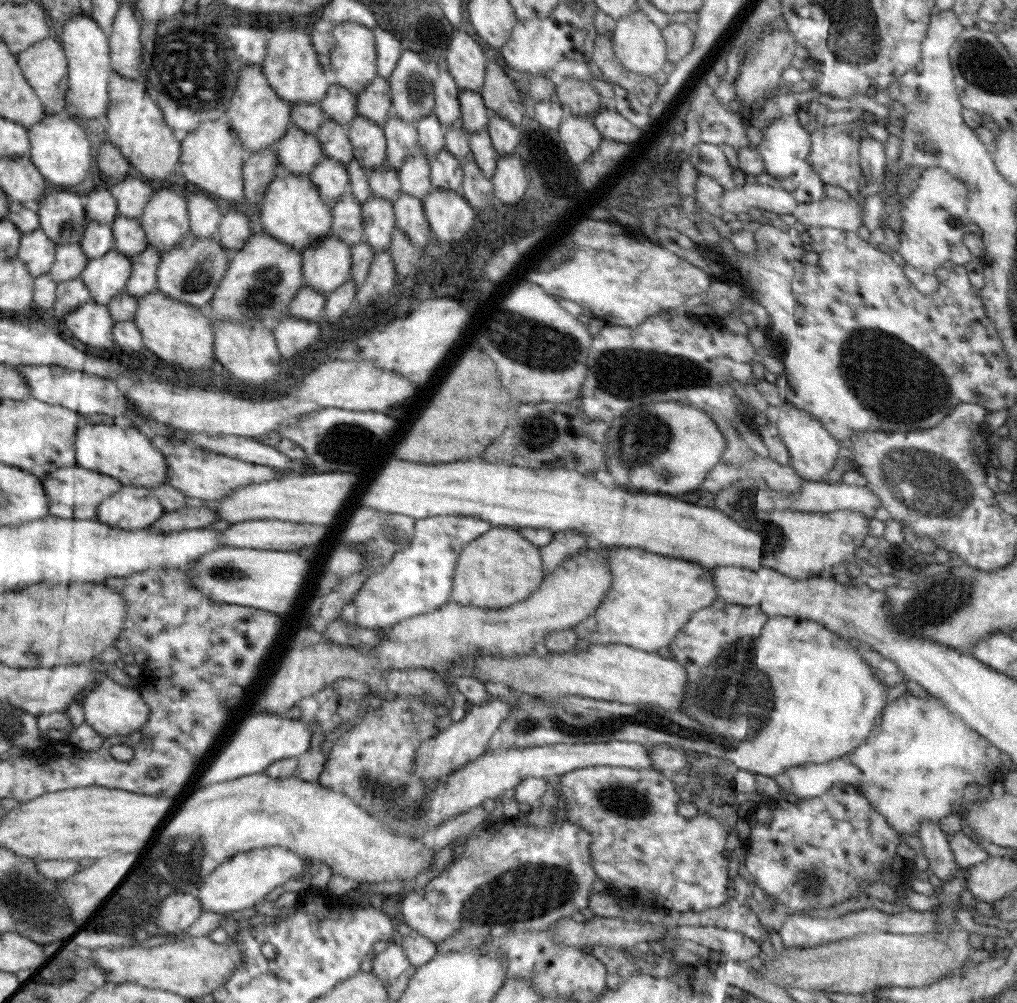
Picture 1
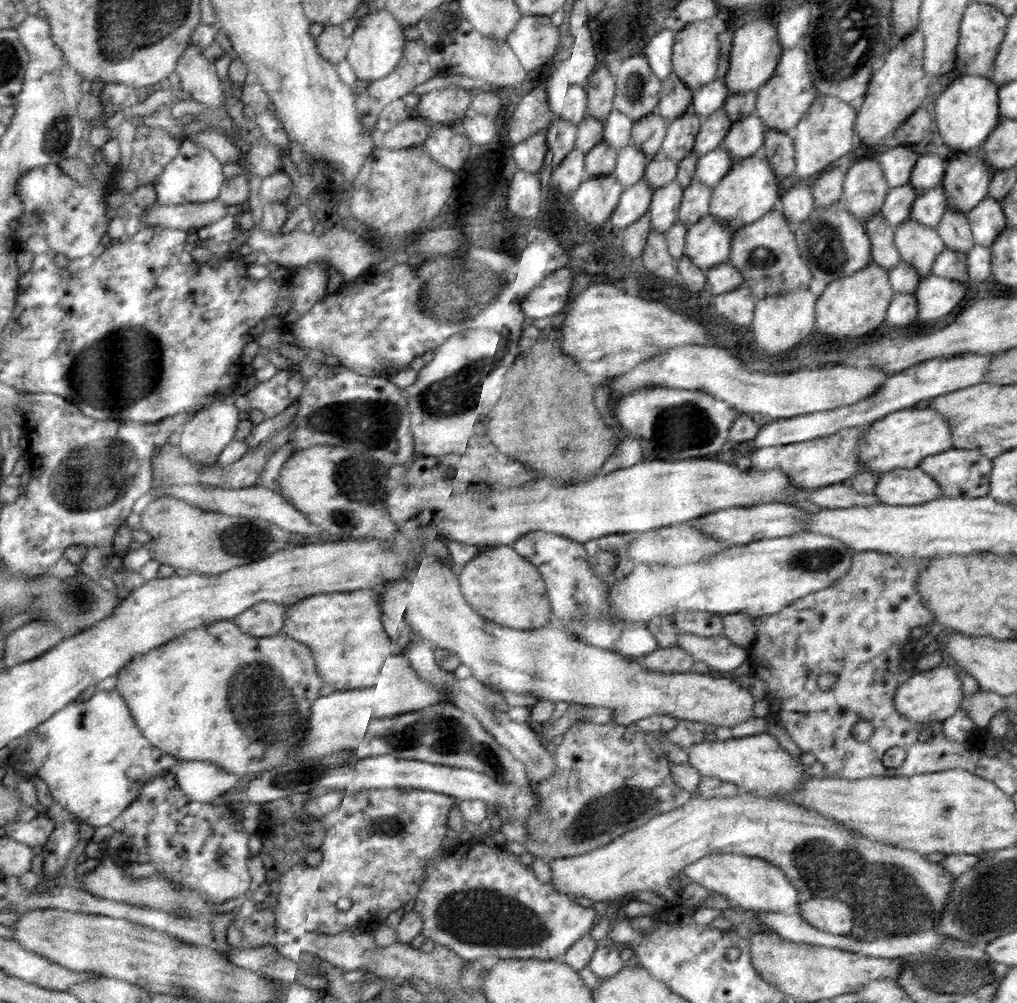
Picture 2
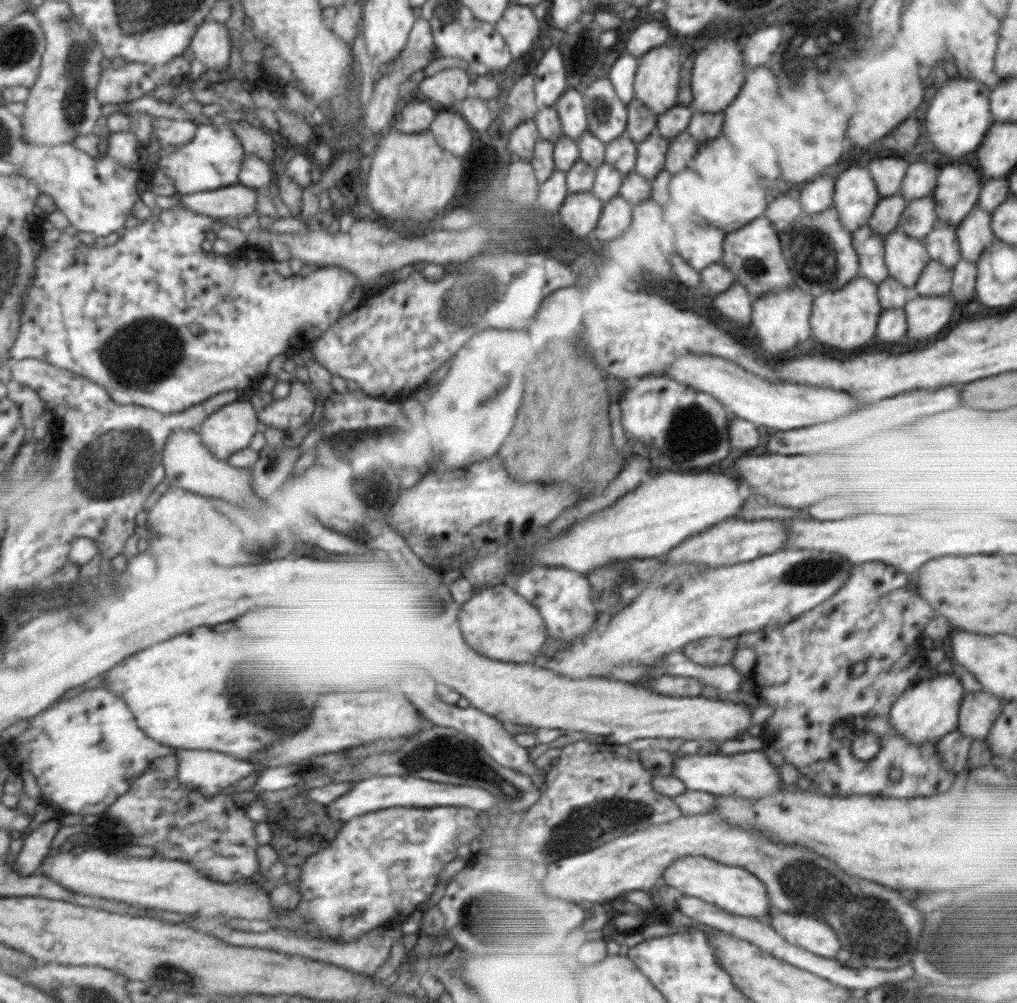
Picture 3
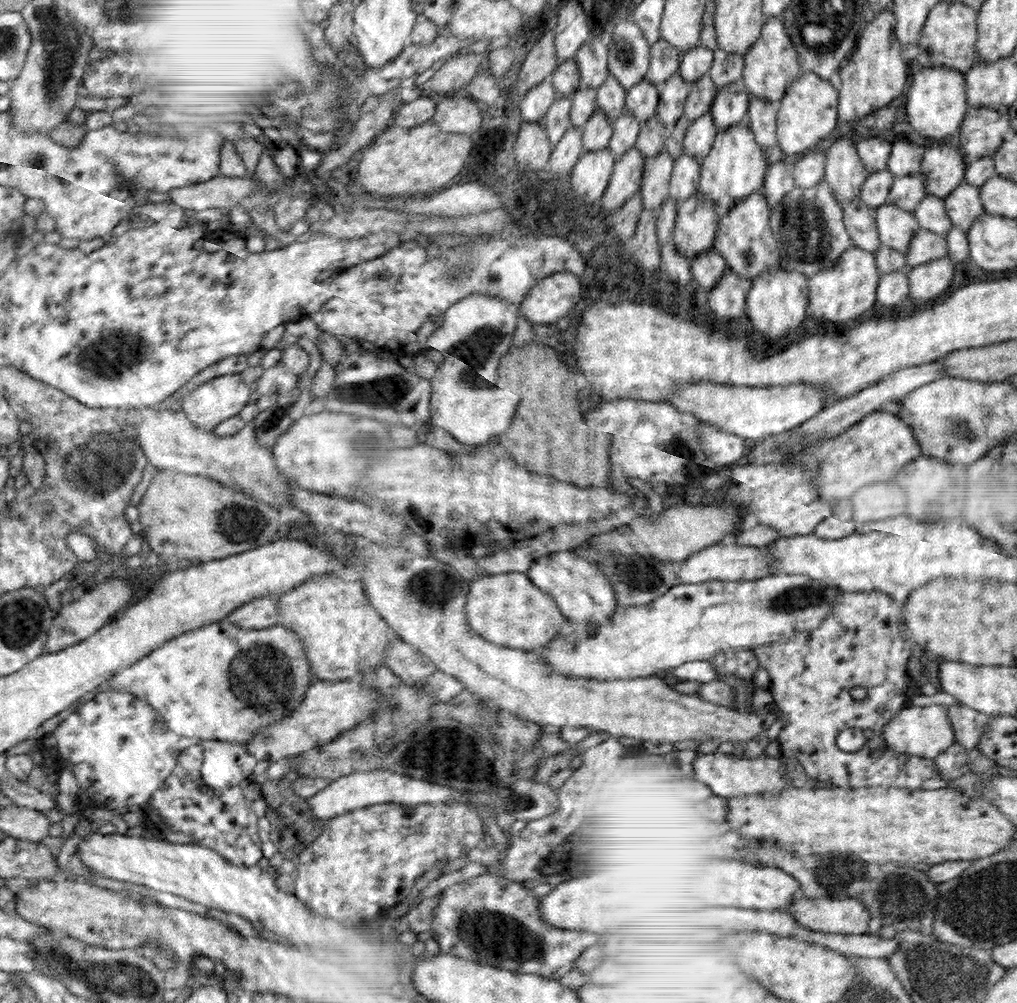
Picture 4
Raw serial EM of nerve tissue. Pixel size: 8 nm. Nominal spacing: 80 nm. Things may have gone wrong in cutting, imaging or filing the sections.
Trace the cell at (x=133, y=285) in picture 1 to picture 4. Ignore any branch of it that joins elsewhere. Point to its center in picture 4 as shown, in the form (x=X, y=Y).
(x=860, y=220)

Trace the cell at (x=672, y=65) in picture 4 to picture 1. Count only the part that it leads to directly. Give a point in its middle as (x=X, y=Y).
(x=375, y=102)

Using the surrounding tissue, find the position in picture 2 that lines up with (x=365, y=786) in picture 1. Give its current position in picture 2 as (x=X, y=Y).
(x=637, y=804)

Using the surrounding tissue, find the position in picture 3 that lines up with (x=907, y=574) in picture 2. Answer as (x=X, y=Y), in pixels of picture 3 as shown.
(x=918, y=577)

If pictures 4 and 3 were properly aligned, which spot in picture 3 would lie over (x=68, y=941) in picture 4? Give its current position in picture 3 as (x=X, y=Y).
(x=16, y=957)

